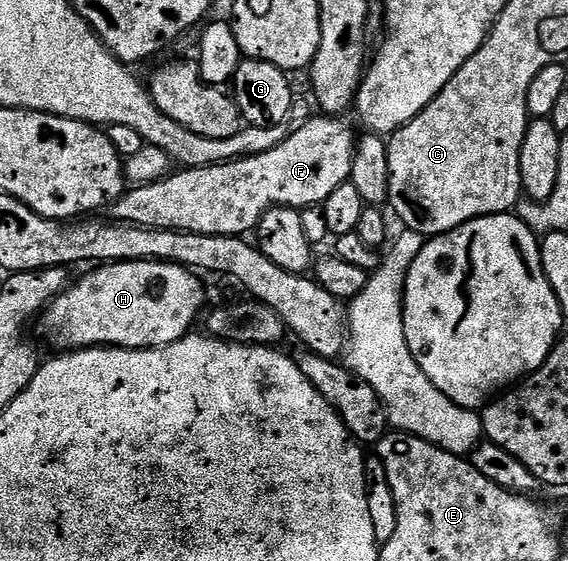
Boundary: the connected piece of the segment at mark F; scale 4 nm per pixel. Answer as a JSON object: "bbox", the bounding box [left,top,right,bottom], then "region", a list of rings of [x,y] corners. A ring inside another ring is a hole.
{"bbox":[112,114,356,237],"region":[[[318,114],[318,117],[317,117],[317,115],[315,115],[313,118],[310,118],[310,119],[306,120],[305,122],[299,123],[296,127],[298,129],[294,128],[293,131],[291,131],[289,133],[289,136],[287,137],[286,140],[280,142],[280,144],[275,146],[274,149],[270,149],[266,153],[258,153],[255,156],[240,157],[237,160],[230,160],[224,164],[209,164],[208,166],[204,166],[203,168],[182,168],[181,170],[178,170],[178,173],[176,173],[175,176],[173,176],[173,174],[170,174],[161,180],[154,181],[153,184],[139,184],[137,186],[131,187],[129,190],[123,192],[121,198],[114,201],[114,203],[112,205],[112,211],[114,211],[114,212],[112,212],[113,219],[123,221],[127,224],[139,224],[140,226],[144,226],[145,228],[171,228],[172,230],[176,230],[177,232],[195,232],[196,234],[216,234],[217,236],[245,237],[247,234],[253,233],[255,231],[255,229],[257,229],[258,223],[260,222],[260,218],[272,206],[285,206],[288,208],[296,208],[299,210],[304,209],[304,208],[309,208],[311,206],[320,206],[320,205],[322,205],[323,202],[326,201],[326,199],[328,198],[328,194],[332,194],[332,190],[336,190],[336,186],[340,186],[341,184],[345,184],[350,179],[350,167],[352,166],[352,158],[354,157],[354,146],[356,143],[356,132],[353,132],[353,130],[350,129],[349,126],[346,125],[345,122],[342,120],[345,120],[345,119],[331,118],[329,115],[326,115],[326,114]]]}

